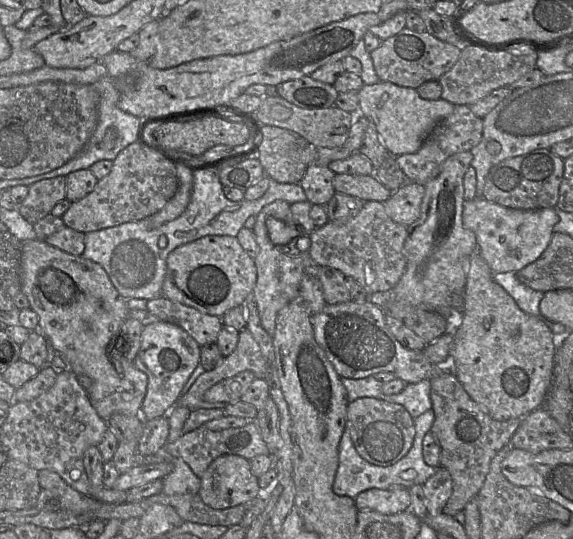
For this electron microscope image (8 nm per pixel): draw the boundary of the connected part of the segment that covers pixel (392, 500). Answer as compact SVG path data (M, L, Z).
M371 488L361 492L354 499L358 510L376 511L385 515L393 515L410 511L411 498L408 489L394 491Z

